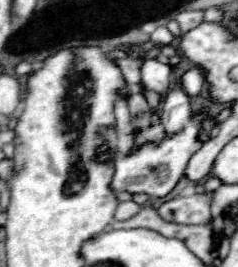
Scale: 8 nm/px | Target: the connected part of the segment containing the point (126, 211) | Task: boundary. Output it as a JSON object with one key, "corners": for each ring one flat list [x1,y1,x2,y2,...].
{"corners":[[125,201,125,203,119,203,117,211,115,211,115,219,117,221,123,221,123,219,131,219,133,215,137,215,141,211,141,205,133,203,133,201]]}

